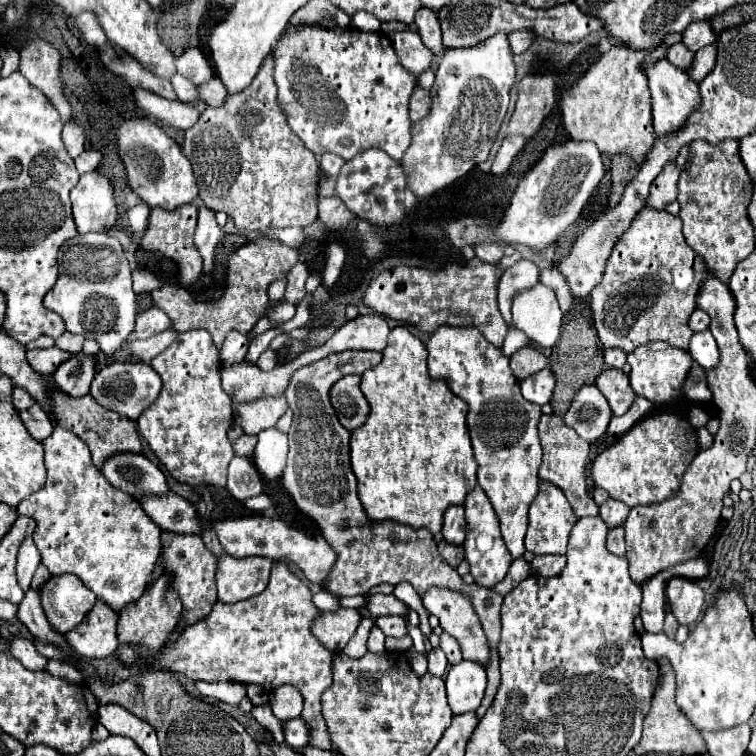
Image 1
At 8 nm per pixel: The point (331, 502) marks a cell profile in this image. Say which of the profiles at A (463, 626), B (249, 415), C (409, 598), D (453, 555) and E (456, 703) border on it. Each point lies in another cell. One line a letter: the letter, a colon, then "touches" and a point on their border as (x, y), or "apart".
A: touches (475, 612)
B: touches (286, 400)
C: touches (411, 586)
D: touches (443, 559)
E: touches (484, 690)

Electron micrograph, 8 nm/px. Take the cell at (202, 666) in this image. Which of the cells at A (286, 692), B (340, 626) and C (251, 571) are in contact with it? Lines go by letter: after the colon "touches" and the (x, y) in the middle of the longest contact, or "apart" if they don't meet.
A: touches (297, 690)
B: touches (317, 638)
C: touches (251, 596)

